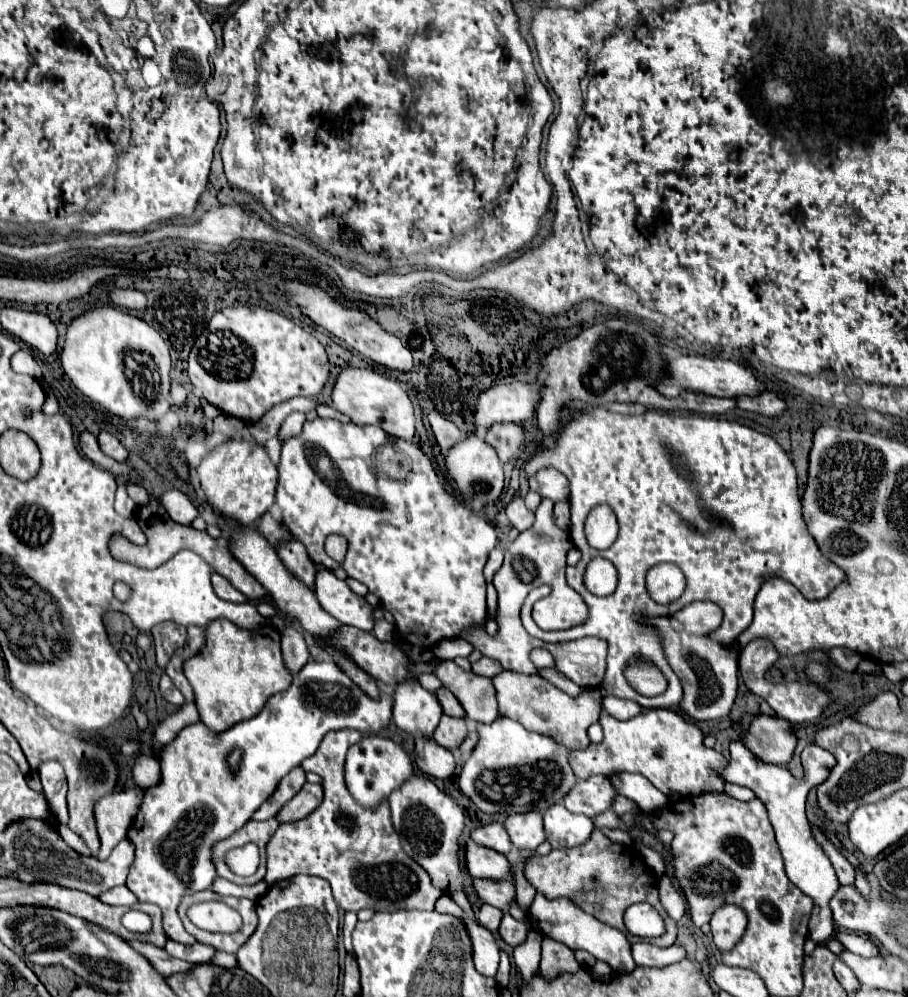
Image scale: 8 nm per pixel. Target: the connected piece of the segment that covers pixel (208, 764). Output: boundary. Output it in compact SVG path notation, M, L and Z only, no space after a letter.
M308 661L308 663L294 675L292 685L290 685L286 691L272 695L272 697L268 699L268 703L264 705L264 709L262 709L256 717L252 717L252 719L248 719L248 721L242 721L242 723L234 725L232 729L228 729L228 731L224 731L224 733L220 733L220 735L218 735L218 733L212 733L202 721L184 727L184 729L178 733L178 737L176 737L170 745L166 745L166 747L160 751L162 779L160 779L160 783L158 783L156 787L146 789L142 807L140 807L136 819L134 819L132 829L128 831L128 839L136 845L136 859L134 859L132 867L130 867L130 875L128 875L128 881L126 881L128 889L130 889L140 901L154 903L154 905L158 905L158 907L162 909L164 931L166 931L166 935L168 935L172 941L178 941L178 943L184 943L184 945L196 943L196 939L194 939L190 933L186 933L186 929L184 929L184 925L182 925L182 921L180 921L180 917L178 917L178 905L180 905L180 899L182 899L186 893L190 893L190 891L204 891L204 889L208 889L208 887L212 885L212 881L214 881L214 877L216 877L216 871L214 871L214 865L212 865L212 845L218 843L218 841L222 841L222 839L226 839L226 837L230 837L230 835L232 835L234 831L238 831L240 827L244 827L244 825L250 821L252 813L276 791L280 779L282 779L284 775L288 775L288 771L292 771L294 767L298 767L306 757L314 755L314 751L318 749L322 737L324 737L328 731L338 731L338 729L350 727L350 729L358 729L358 731L362 731L362 733L376 733L376 731L380 731L382 727L386 727L386 725L390 723L390 717L392 717L392 693L386 693L386 691L384 691L384 693L380 693L380 701L374 701L374 699L366 697L366 695L364 695L364 693L362 693L362 691L360 691L360 689L358 689L358 687L356 687L356 685L332 663L332 661Z

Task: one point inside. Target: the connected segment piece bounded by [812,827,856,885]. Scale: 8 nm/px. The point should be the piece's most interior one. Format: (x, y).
(845, 871)

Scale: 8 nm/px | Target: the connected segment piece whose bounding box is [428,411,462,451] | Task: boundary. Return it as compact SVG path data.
M430 411L428 421L430 421L430 427L434 431L434 437L436 437L440 451L448 451L448 447L456 445L462 439L462 431L452 421L444 419L440 413Z

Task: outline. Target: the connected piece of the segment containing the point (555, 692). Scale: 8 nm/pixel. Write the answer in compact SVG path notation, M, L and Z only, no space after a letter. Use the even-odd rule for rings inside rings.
M502 671L492 679L492 683L498 691L498 705L502 717L516 719L528 731L548 735L568 749L586 749L590 745L588 727L600 717L602 695L598 689L584 689L584 693L574 699L540 675L522 675L516 671Z

